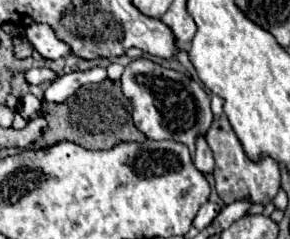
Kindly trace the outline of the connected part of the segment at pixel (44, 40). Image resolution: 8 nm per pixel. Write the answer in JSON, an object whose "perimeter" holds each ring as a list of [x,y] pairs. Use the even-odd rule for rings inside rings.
{"perimeter":[[[33,23],[25,27],[25,35],[33,43],[33,47],[45,57],[45,59],[61,59],[71,53],[67,43],[57,39],[55,31],[45,23]]]}

